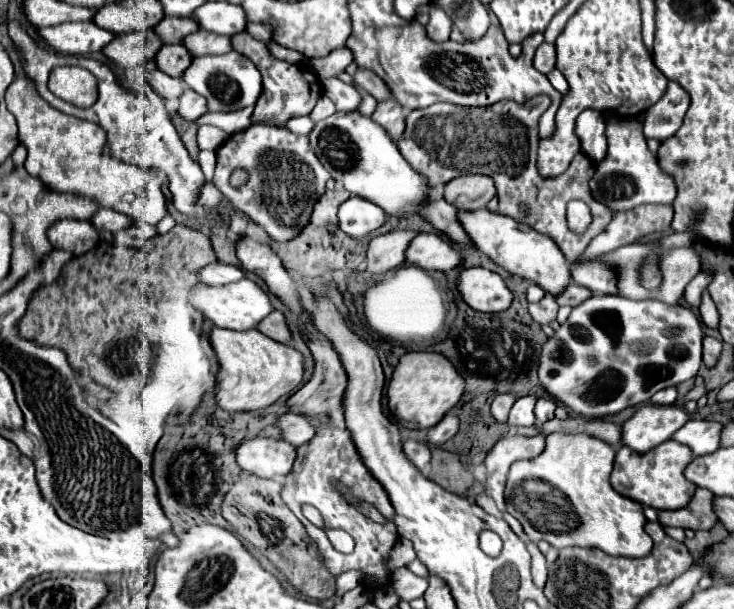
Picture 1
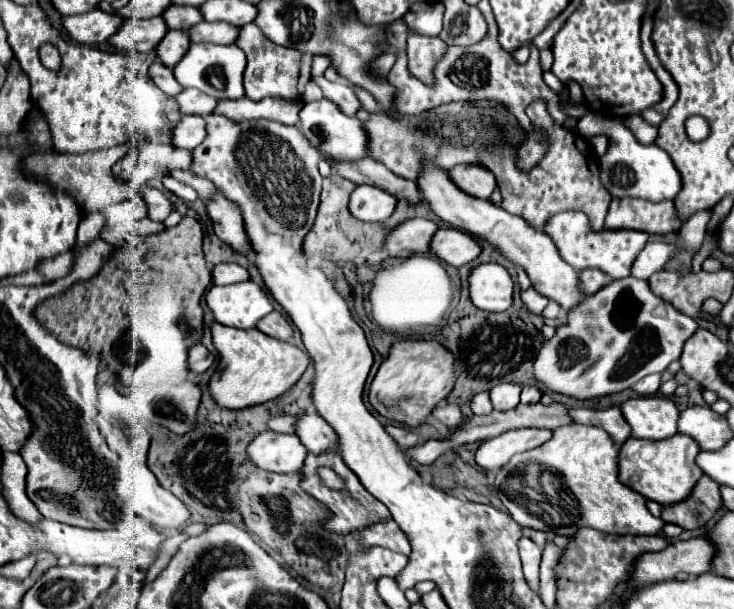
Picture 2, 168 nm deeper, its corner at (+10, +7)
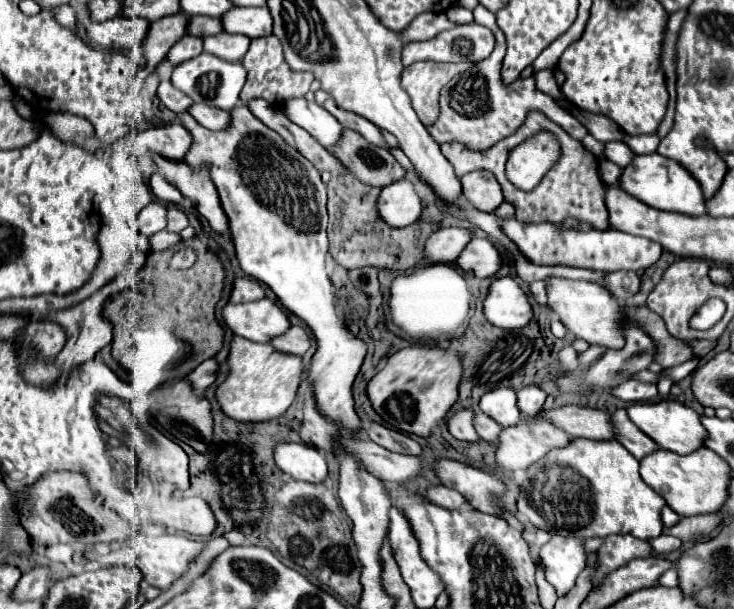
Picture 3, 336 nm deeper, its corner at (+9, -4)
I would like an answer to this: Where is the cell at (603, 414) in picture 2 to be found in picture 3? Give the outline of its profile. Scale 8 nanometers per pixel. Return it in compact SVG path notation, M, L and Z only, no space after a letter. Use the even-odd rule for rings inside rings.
M621 408L613 414L613 426L615 426L615 440L621 442L637 460L659 450L659 446L629 420L625 408Z

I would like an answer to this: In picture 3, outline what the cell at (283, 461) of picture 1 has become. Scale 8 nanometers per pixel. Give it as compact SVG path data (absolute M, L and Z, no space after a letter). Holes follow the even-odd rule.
M277 444L275 448L277 466L297 480L323 482L329 476L327 460L323 452L309 444Z

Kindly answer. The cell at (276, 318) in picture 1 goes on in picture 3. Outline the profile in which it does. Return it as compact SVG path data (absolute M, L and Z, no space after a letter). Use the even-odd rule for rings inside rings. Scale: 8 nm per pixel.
M291 326L285 336L273 338L271 346L279 352L285 352L285 354L303 356L311 346L311 334L301 326Z

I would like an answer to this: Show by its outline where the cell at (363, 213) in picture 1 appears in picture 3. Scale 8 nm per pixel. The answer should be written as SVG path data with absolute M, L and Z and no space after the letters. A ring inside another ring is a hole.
M401 178L383 188L379 196L379 214L395 228L409 226L421 216L421 196L407 178Z

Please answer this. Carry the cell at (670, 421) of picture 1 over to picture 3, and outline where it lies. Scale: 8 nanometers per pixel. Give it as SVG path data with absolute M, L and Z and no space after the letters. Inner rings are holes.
M661 400L657 404L655 402L631 404L627 408L627 414L663 450L671 450L675 454L689 454L689 452L695 452L695 450L703 448L703 442L709 436L705 432L705 426L701 424L701 416L693 408L689 408L689 406L685 406L677 400Z

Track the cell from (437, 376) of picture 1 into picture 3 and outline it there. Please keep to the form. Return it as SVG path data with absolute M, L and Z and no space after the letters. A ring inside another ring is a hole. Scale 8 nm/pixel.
M413 344L387 358L387 364L367 384L367 396L375 412L393 428L407 434L429 436L433 426L437 426L457 402L461 370L457 354L437 346Z

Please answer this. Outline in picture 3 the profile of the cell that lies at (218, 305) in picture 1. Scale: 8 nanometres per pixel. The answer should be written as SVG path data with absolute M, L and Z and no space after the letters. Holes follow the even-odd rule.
M269 298L247 304L227 304L223 308L225 324L233 334L253 342L269 342L291 328L287 310Z

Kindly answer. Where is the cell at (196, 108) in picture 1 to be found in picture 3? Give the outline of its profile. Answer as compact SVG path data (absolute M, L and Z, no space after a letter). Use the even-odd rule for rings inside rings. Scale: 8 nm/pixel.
M193 104L191 116L209 130L225 130L231 124L231 114L209 104Z

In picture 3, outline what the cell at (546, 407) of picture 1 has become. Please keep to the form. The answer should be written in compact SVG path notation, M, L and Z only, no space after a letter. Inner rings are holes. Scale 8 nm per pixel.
M523 386L517 390L517 406L525 414L537 414L543 410L547 394L539 386Z

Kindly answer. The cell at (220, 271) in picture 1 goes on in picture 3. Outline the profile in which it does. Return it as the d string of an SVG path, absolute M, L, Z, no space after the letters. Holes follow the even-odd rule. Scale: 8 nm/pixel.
M237 278L231 292L231 302L255 302L265 298L265 286L253 278Z

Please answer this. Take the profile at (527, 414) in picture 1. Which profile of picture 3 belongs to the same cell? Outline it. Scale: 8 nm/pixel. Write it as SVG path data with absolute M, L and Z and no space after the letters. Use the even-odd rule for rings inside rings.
M495 388L483 394L479 408L501 426L517 424L519 408L517 408L517 396L511 388Z

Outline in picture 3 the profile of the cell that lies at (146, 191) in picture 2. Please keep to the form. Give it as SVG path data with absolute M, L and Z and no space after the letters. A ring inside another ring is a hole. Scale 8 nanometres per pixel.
M171 206L169 208L169 224L167 224L167 232L181 232L183 228L189 226L189 220L185 216L183 210Z

